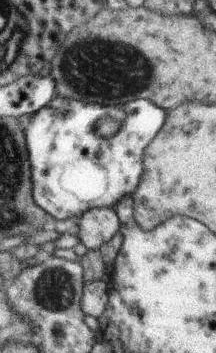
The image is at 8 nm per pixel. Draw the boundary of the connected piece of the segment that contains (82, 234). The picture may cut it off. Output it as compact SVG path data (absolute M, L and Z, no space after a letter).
M94 208L85 211L78 219L79 241L88 250L99 250L120 229L119 217L112 208Z

